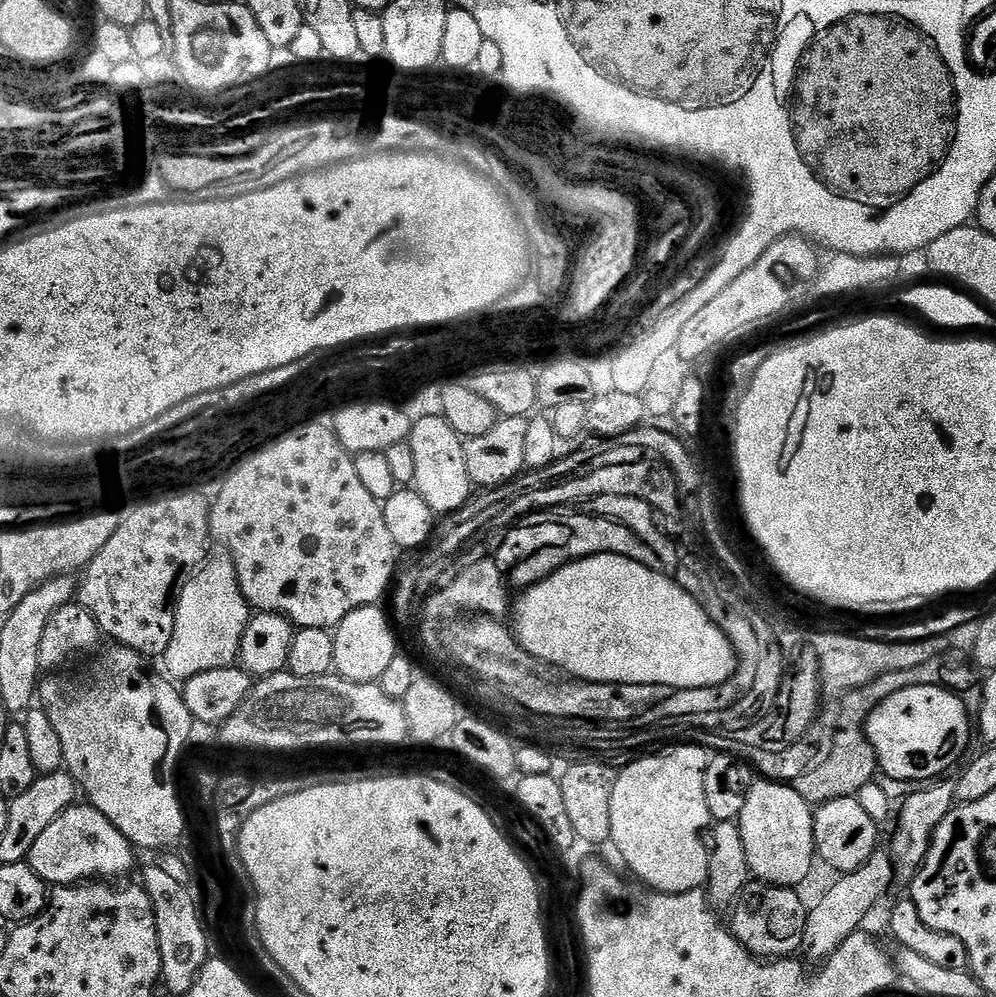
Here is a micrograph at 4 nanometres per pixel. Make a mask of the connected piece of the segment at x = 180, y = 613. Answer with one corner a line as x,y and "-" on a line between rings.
209,559
179,589
174,603
176,606
174,634
170,638
170,646
162,657
165,668
163,671
173,681
183,682
194,678
194,674
227,668
237,663
240,643
250,619
250,609
238,586
238,574
231,560

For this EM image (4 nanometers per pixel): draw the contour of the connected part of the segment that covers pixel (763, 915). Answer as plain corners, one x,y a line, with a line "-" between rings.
750,882
741,890
736,903
731,905
731,912
730,931
736,941
753,956
771,962
801,951
808,910
803,908
803,902
798,898
795,888

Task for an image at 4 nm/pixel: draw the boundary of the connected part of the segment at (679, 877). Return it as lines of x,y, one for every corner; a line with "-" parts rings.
684,744
661,756
633,759
627,768
619,769
614,798
610,798
611,847
616,847
624,864
637,876
641,885
658,892
689,892
701,887
708,878
708,846
705,833
713,823
706,806
704,775
710,752
696,744

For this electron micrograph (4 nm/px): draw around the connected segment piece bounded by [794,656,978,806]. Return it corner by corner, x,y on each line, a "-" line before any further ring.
939,657
930,658
923,666
914,666
914,670
894,670
894,674
882,674
882,678
874,678
865,688
855,688
852,692
845,692
839,697
840,709
836,712
836,725
832,728
830,737
830,752
819,757
811,769
804,772
795,780
794,787
806,802
819,806
826,802
834,802
834,798
855,796
862,790
862,786
873,783
877,775
878,765
876,753
864,735
864,721
866,714
871,712
880,701
890,698
898,690
906,690
910,686
938,686
947,688
950,692
967,694
977,683
977,669
971,659
965,658
962,662
944,662

